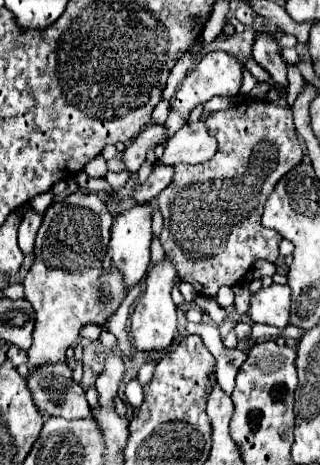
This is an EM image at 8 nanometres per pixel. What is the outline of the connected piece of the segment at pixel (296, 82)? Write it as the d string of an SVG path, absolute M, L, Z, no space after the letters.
M288 63L288 81L290 81L290 85L288 85L288 97L286 97L286 101L292 105L294 99L296 99L296 95L298 95L298 91L300 91L300 87L304 87L304 77L298 71L298 67L292 65L292 63Z

